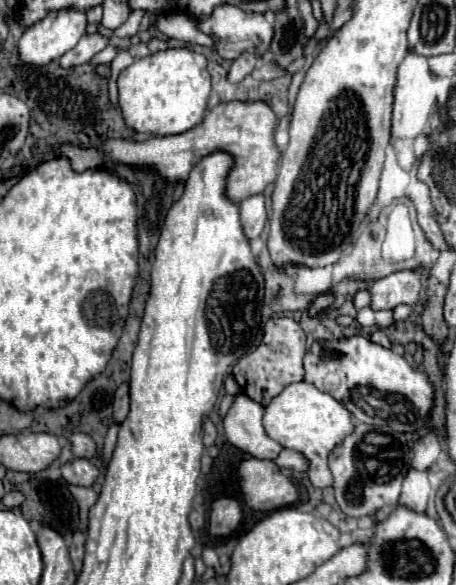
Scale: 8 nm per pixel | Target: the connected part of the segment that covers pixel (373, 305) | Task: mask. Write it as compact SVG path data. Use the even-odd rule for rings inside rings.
M422 269L392 273L380 281L374 281L374 285L370 287L370 309L394 309L400 303L414 305L426 285L428 279Z

